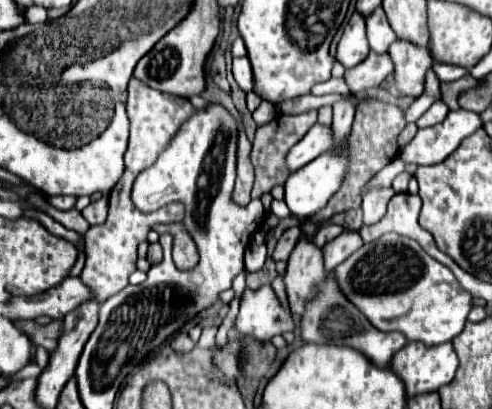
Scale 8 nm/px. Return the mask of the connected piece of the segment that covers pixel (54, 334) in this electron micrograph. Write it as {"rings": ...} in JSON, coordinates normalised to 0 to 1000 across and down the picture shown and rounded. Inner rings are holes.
{"rings":[[[53,782],[53,787],[45,787],[45,797],[49,797],[53,817],[65,826],[69,841],[89,846],[98,861],[110,861],[114,856],[118,826],[126,817],[126,782],[106,782],[93,797],[77,797],[65,782]]]}

